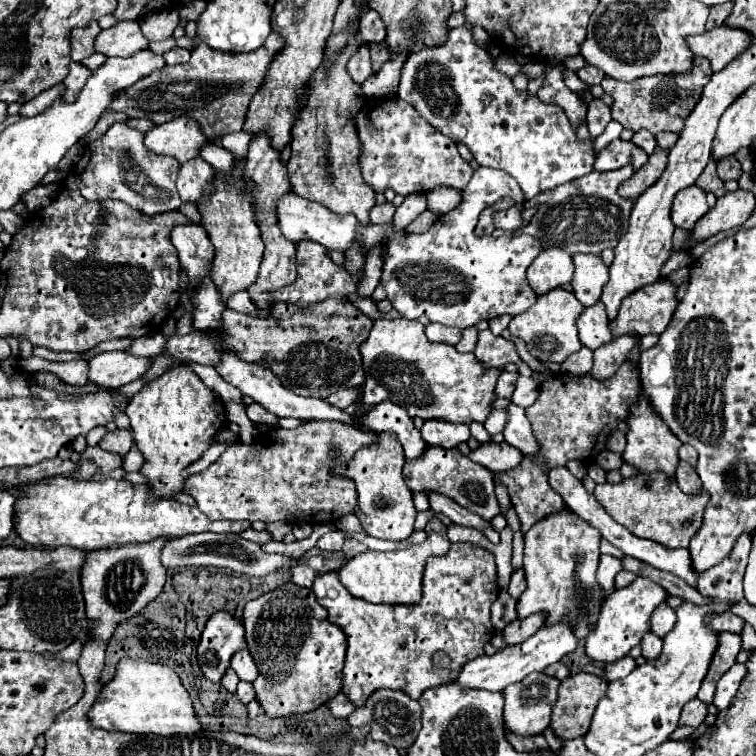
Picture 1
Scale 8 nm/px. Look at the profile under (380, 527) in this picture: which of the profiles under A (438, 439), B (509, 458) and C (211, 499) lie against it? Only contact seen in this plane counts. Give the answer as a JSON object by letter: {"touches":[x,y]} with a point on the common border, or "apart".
{"A":"apart","B":"apart","C":{"touches":[350,478]}}

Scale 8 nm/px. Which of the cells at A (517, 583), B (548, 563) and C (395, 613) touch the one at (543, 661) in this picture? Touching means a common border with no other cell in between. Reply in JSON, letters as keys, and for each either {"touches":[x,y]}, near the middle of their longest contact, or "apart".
{"A":"apart","B":{"touches":[572,626]},"C":{"touches":[465,664]}}

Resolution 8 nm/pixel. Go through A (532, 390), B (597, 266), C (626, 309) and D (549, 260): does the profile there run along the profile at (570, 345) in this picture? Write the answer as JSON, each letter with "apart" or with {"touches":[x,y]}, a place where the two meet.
{"A":"apart","B":{"touches":[578,299]},"C":"apart","D":{"touches":[549,290]}}

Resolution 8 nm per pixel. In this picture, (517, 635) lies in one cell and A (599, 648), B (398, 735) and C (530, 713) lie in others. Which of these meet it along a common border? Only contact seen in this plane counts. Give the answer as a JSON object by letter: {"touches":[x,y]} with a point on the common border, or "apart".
{"A":"apart","B":"apart","C":"apart"}

